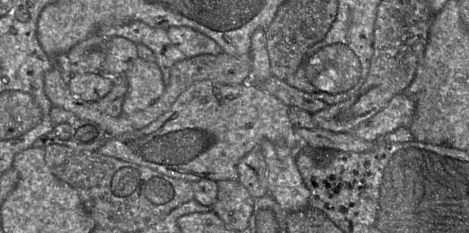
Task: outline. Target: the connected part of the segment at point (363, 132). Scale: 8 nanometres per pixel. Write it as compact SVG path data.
M408 93L397 94L382 110L358 125L351 133L367 141L383 139L384 135L399 127L408 128L415 109L415 101Z

